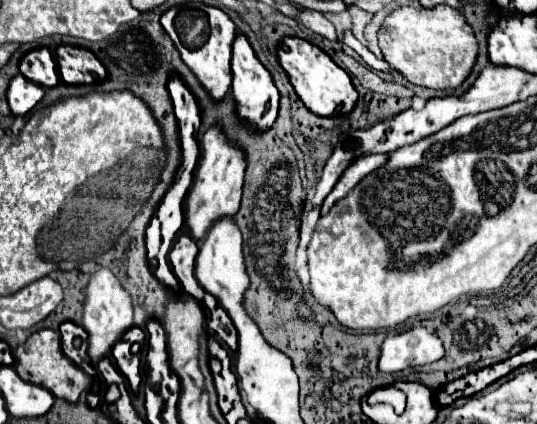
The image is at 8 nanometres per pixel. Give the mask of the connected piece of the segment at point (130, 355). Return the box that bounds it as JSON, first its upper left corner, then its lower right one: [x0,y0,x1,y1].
[113,327,145,395]

